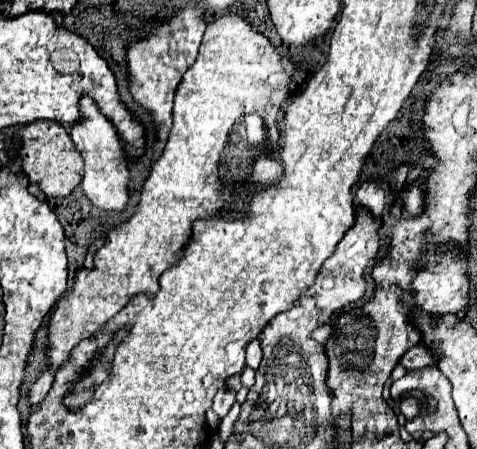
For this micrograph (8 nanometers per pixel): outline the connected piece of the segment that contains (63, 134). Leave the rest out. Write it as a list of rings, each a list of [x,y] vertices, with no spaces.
[[[37,120],[13,132],[13,140],[21,140],[19,158],[23,164],[23,172],[27,174],[31,184],[39,184],[47,198],[63,198],[73,192],[75,186],[83,180],[83,160],[77,152],[69,132],[55,122]]]

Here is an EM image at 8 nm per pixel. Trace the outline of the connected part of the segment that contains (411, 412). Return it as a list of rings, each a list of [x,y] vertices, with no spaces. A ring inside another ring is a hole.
[[[413,396],[402,399],[401,412],[403,412],[405,418],[413,418],[413,416],[417,416],[417,414],[419,414],[418,400]]]

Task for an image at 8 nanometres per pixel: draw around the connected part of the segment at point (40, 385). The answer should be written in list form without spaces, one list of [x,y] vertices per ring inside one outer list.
[[[45,370],[33,384],[31,384],[31,392],[29,392],[29,400],[31,404],[39,404],[43,402],[43,398],[49,394],[53,384],[53,374],[49,370]]]

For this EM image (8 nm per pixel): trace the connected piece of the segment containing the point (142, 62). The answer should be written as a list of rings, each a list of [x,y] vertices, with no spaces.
[[[193,6],[169,22],[163,22],[149,38],[139,40],[129,44],[127,50],[127,70],[129,70],[129,92],[135,102],[143,104],[153,118],[157,120],[159,128],[159,140],[155,144],[155,158],[161,156],[161,150],[165,146],[167,134],[171,130],[171,110],[173,110],[173,98],[175,90],[181,82],[183,72],[195,62],[197,58],[197,48],[201,44],[205,32],[205,22],[203,22],[203,10],[201,6]]]

